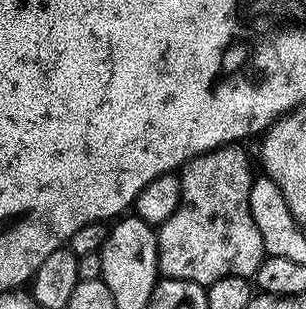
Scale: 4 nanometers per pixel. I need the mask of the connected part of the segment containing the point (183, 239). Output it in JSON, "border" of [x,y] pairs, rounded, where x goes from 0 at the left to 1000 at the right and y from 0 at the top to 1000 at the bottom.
{"border":[[[765,460],[699,479],[608,521],[592,547],[595,647],[578,680],[513,741],[516,874],[533,896],[559,893],[670,926],[706,913],[706,900],[827,896],[866,845],[863,783],[850,744],[837,744],[837,718],[824,718],[824,680],[810,667],[810,628],[837,570],[817,560],[817,518],[791,479],[801,476]]]}

